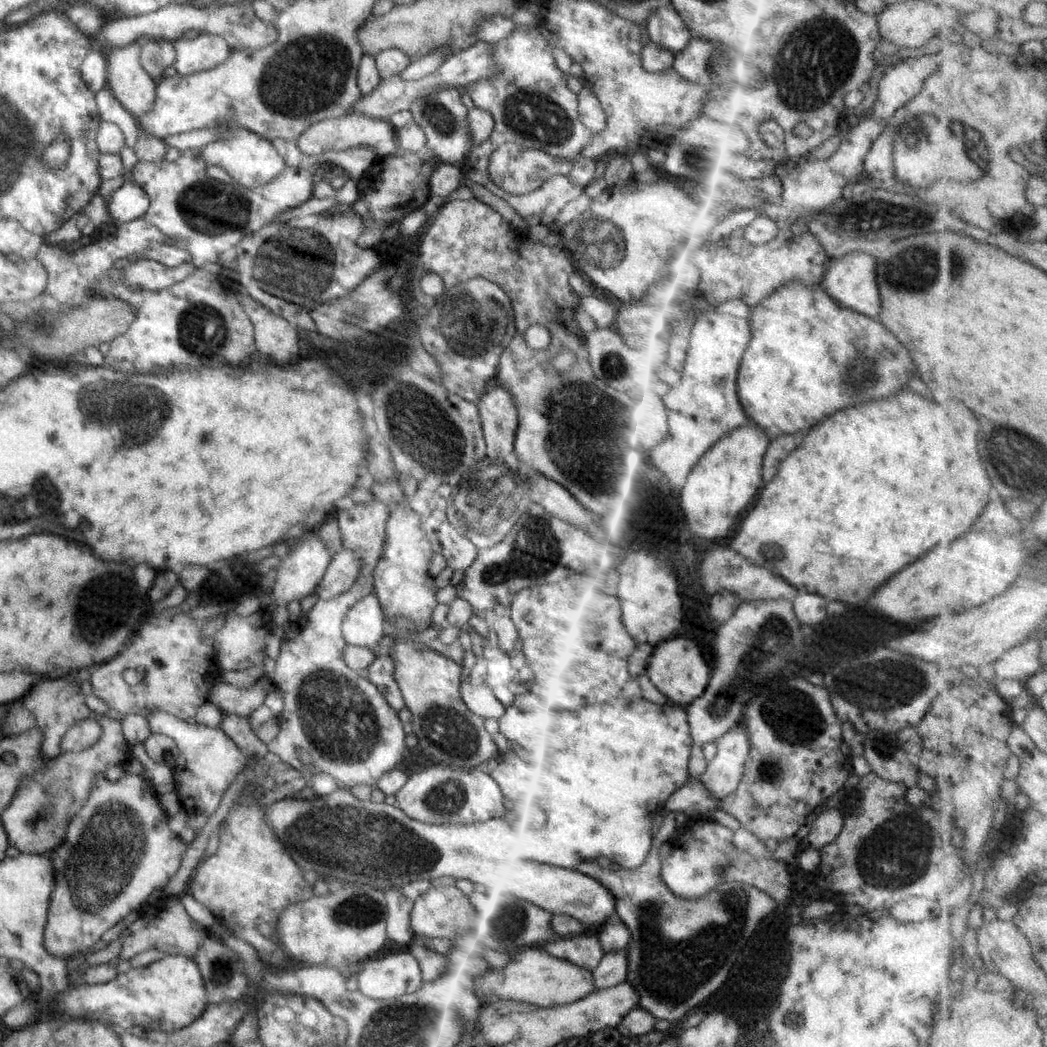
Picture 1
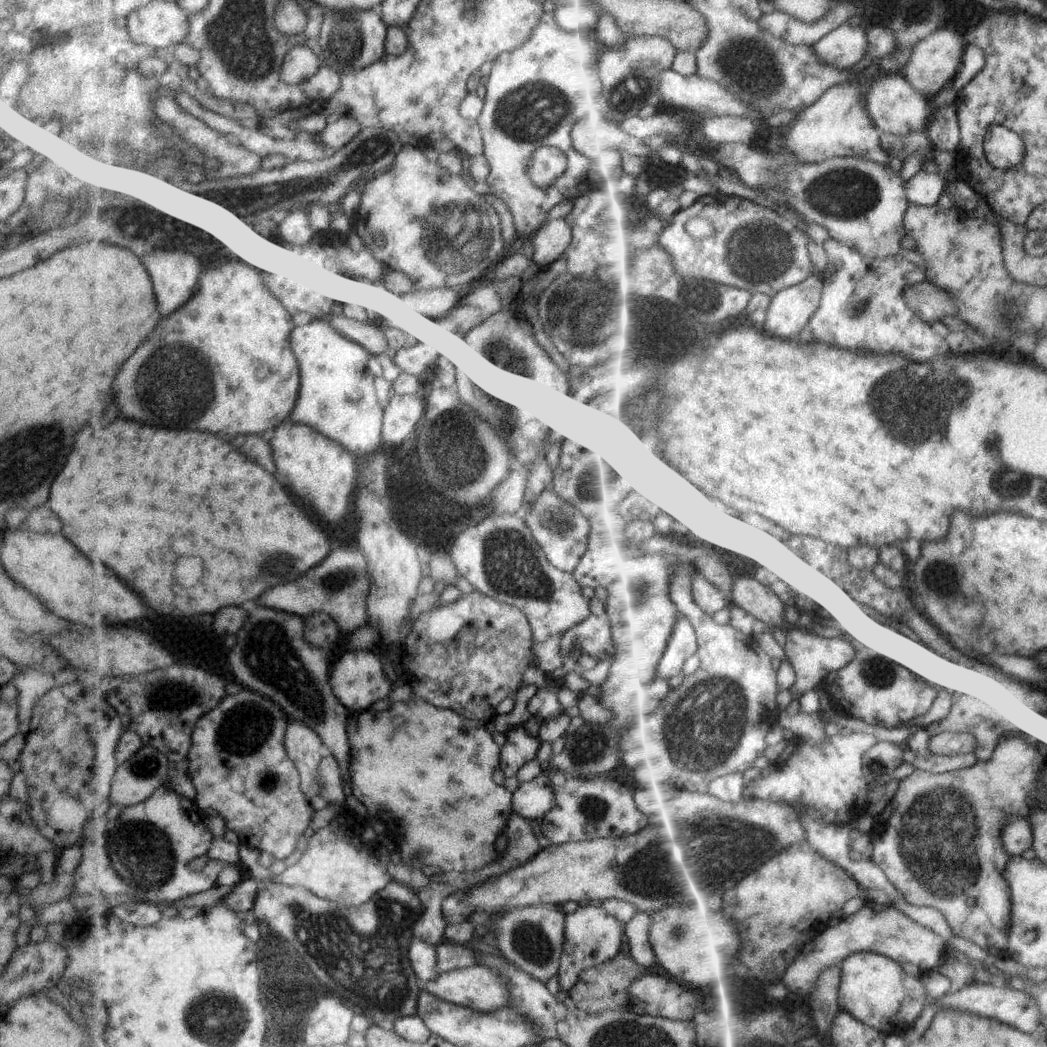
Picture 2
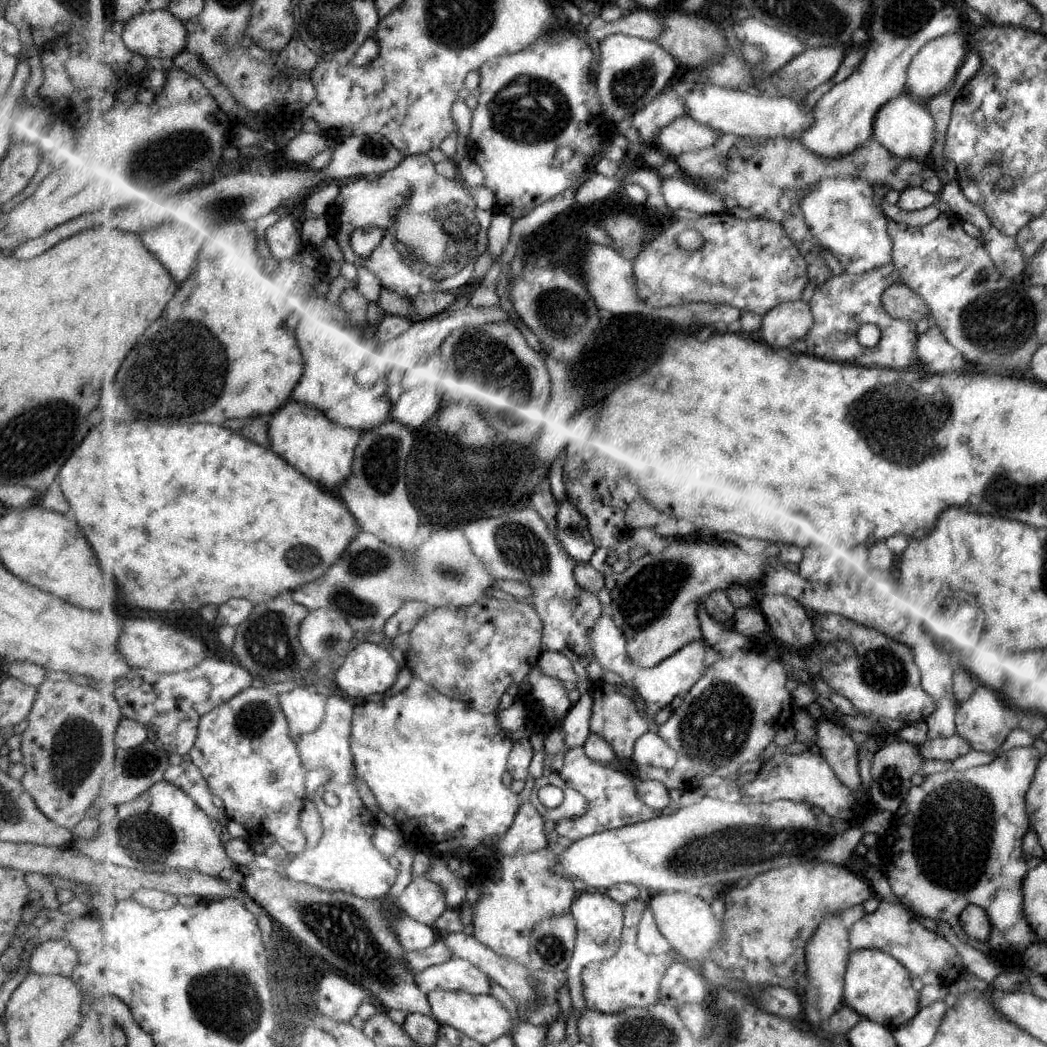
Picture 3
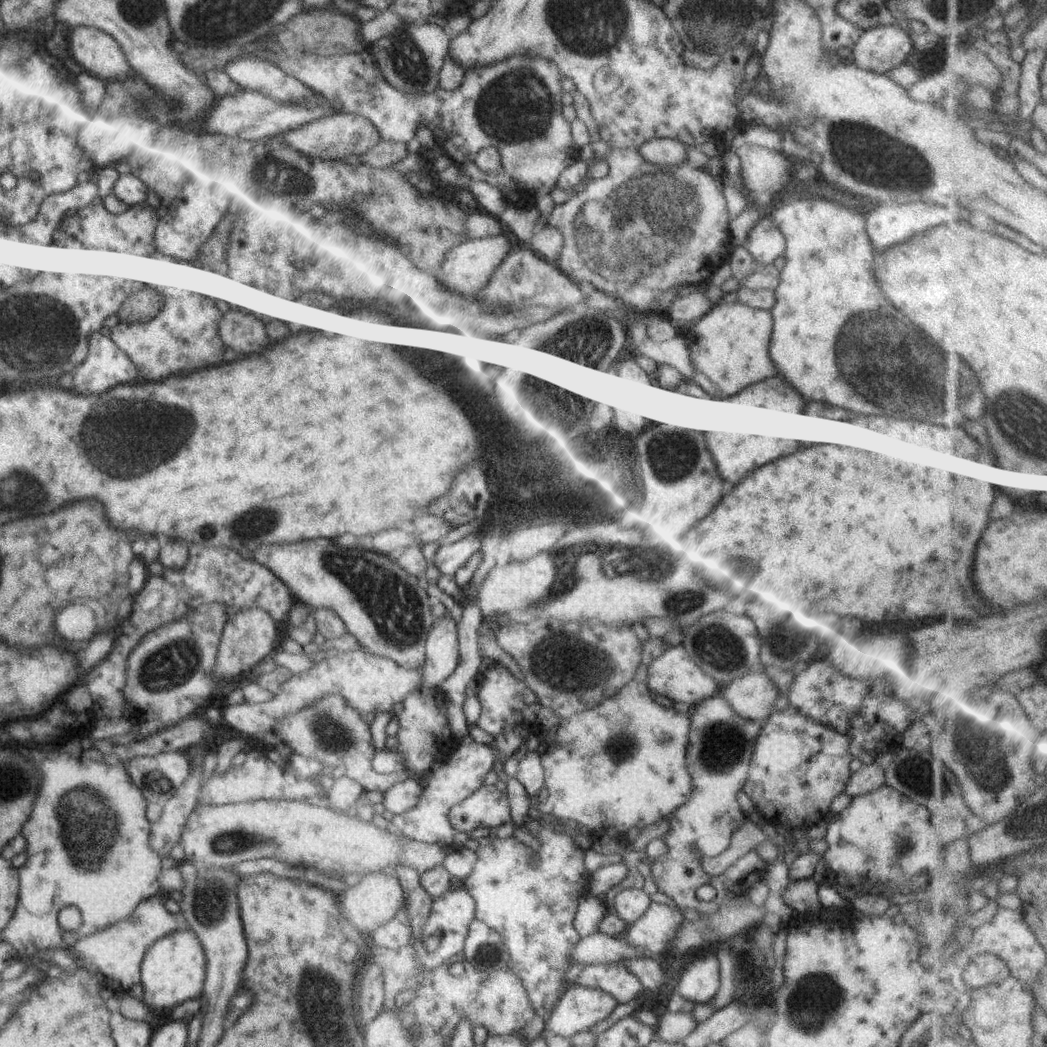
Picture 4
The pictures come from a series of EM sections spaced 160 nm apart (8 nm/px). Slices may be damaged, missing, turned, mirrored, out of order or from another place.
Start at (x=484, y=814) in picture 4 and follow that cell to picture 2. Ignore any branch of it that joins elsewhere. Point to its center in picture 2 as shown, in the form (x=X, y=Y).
(x=534, y=800)

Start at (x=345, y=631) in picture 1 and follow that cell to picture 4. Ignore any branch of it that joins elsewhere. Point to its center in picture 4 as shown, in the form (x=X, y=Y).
(x=370, y=684)

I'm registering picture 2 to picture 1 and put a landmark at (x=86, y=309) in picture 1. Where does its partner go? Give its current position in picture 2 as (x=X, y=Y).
(x=965, y=300)

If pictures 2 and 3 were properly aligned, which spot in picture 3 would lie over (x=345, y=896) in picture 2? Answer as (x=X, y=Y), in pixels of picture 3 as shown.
(x=352, y=890)

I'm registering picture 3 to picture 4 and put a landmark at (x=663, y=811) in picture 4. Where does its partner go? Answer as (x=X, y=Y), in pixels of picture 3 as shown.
(x=381, y=805)

